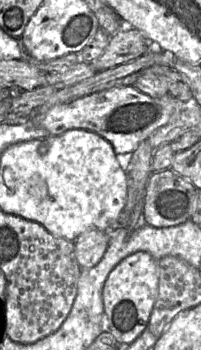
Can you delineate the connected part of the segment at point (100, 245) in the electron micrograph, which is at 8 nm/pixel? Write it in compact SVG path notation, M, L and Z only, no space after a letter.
M90 230L74 241L75 257L81 269L96 266L103 258L109 243L109 231Z

